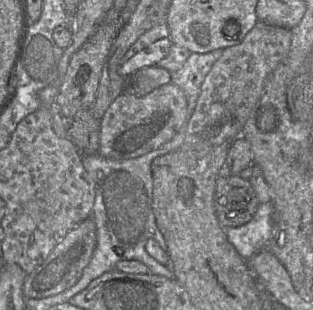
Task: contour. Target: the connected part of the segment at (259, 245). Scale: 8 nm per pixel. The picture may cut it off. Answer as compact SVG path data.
M260 203L253 218L239 227L223 227L228 241L247 260L267 248L271 239L273 204Z

